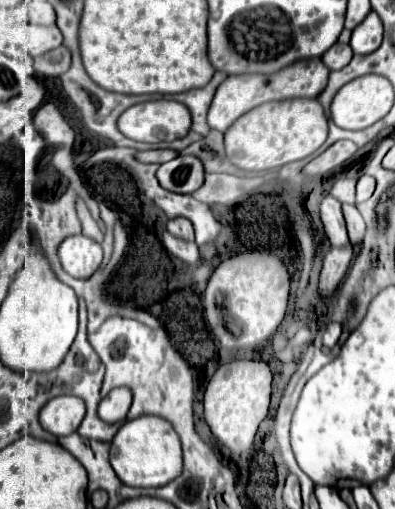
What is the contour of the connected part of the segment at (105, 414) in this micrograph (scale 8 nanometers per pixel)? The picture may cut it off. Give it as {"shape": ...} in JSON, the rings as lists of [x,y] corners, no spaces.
{"shape":[[[112,389],[98,405],[98,417],[104,423],[118,423],[126,419],[130,409],[130,389]]]}

